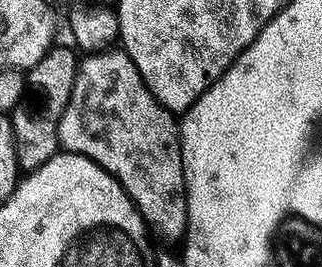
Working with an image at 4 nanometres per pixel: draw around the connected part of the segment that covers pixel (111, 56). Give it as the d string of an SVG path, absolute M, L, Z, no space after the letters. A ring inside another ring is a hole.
M124 50L93 51L77 62L74 89L60 122L60 146L85 155L113 175L157 236L179 244L188 234L180 124L177 116L150 93L138 65Z

